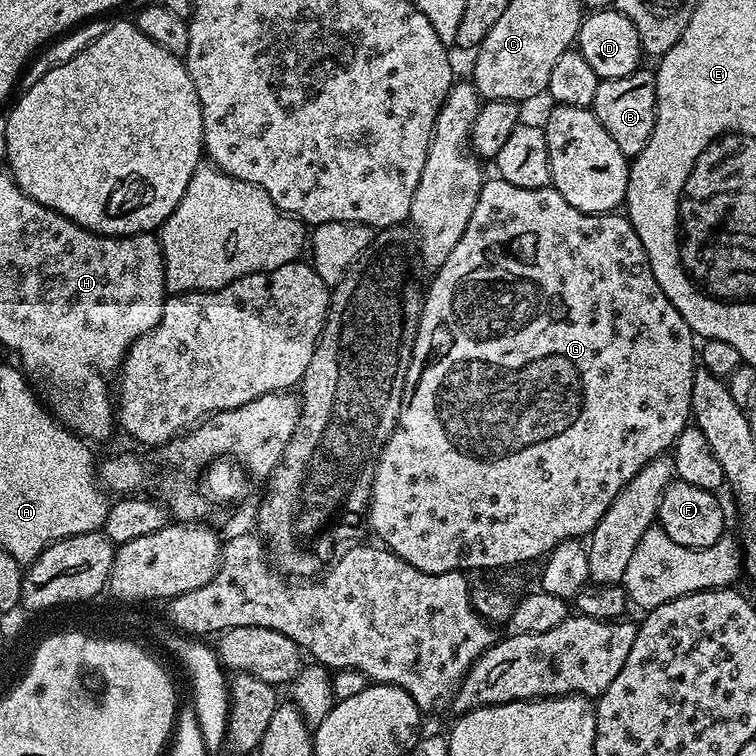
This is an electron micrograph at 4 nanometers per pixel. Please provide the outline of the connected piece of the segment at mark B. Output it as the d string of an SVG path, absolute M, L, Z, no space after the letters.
M652 70L644 71L631 72L626 78L600 81L591 107L598 122L606 126L606 134L614 138L618 150L629 158L646 150L646 142L650 142L650 134L654 134L656 125L656 74Z

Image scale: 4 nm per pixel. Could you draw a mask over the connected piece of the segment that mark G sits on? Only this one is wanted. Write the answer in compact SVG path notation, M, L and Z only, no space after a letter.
M499 178L485 179L484 185L480 187L478 202L474 202L474 214L470 214L470 222L466 222L466 230L462 238L458 238L458 246L450 250L450 258L441 268L435 269L432 285L428 288L428 297L422 300L422 311L420 313L420 325L416 328L416 341L412 347L412 361L408 363L408 373L404 383L404 397L400 403L400 413L396 419L394 430L386 442L386 446L380 451L380 460L376 464L376 473L372 483L372 502L368 505L366 513L367 527L372 527L372 532L377 536L379 543L393 552L395 556L400 556L410 566L414 566L423 572L464 572L468 568L508 568L511 564L524 564L527 560L539 561L548 555L554 546L558 546L564 540L575 540L587 537L598 526L602 514L618 498L618 494L654 458L665 455L676 443L678 434L689 423L692 410L692 383L694 374L698 367L698 344L694 339L692 327L678 314L674 302L666 298L662 286L658 286L658 278L654 278L650 258L642 246L642 238L634 230L634 226L629 222L627 215L624 214L593 214L574 210L562 194L554 187L535 188L526 190L522 186L514 186L511 182L506 182Z

